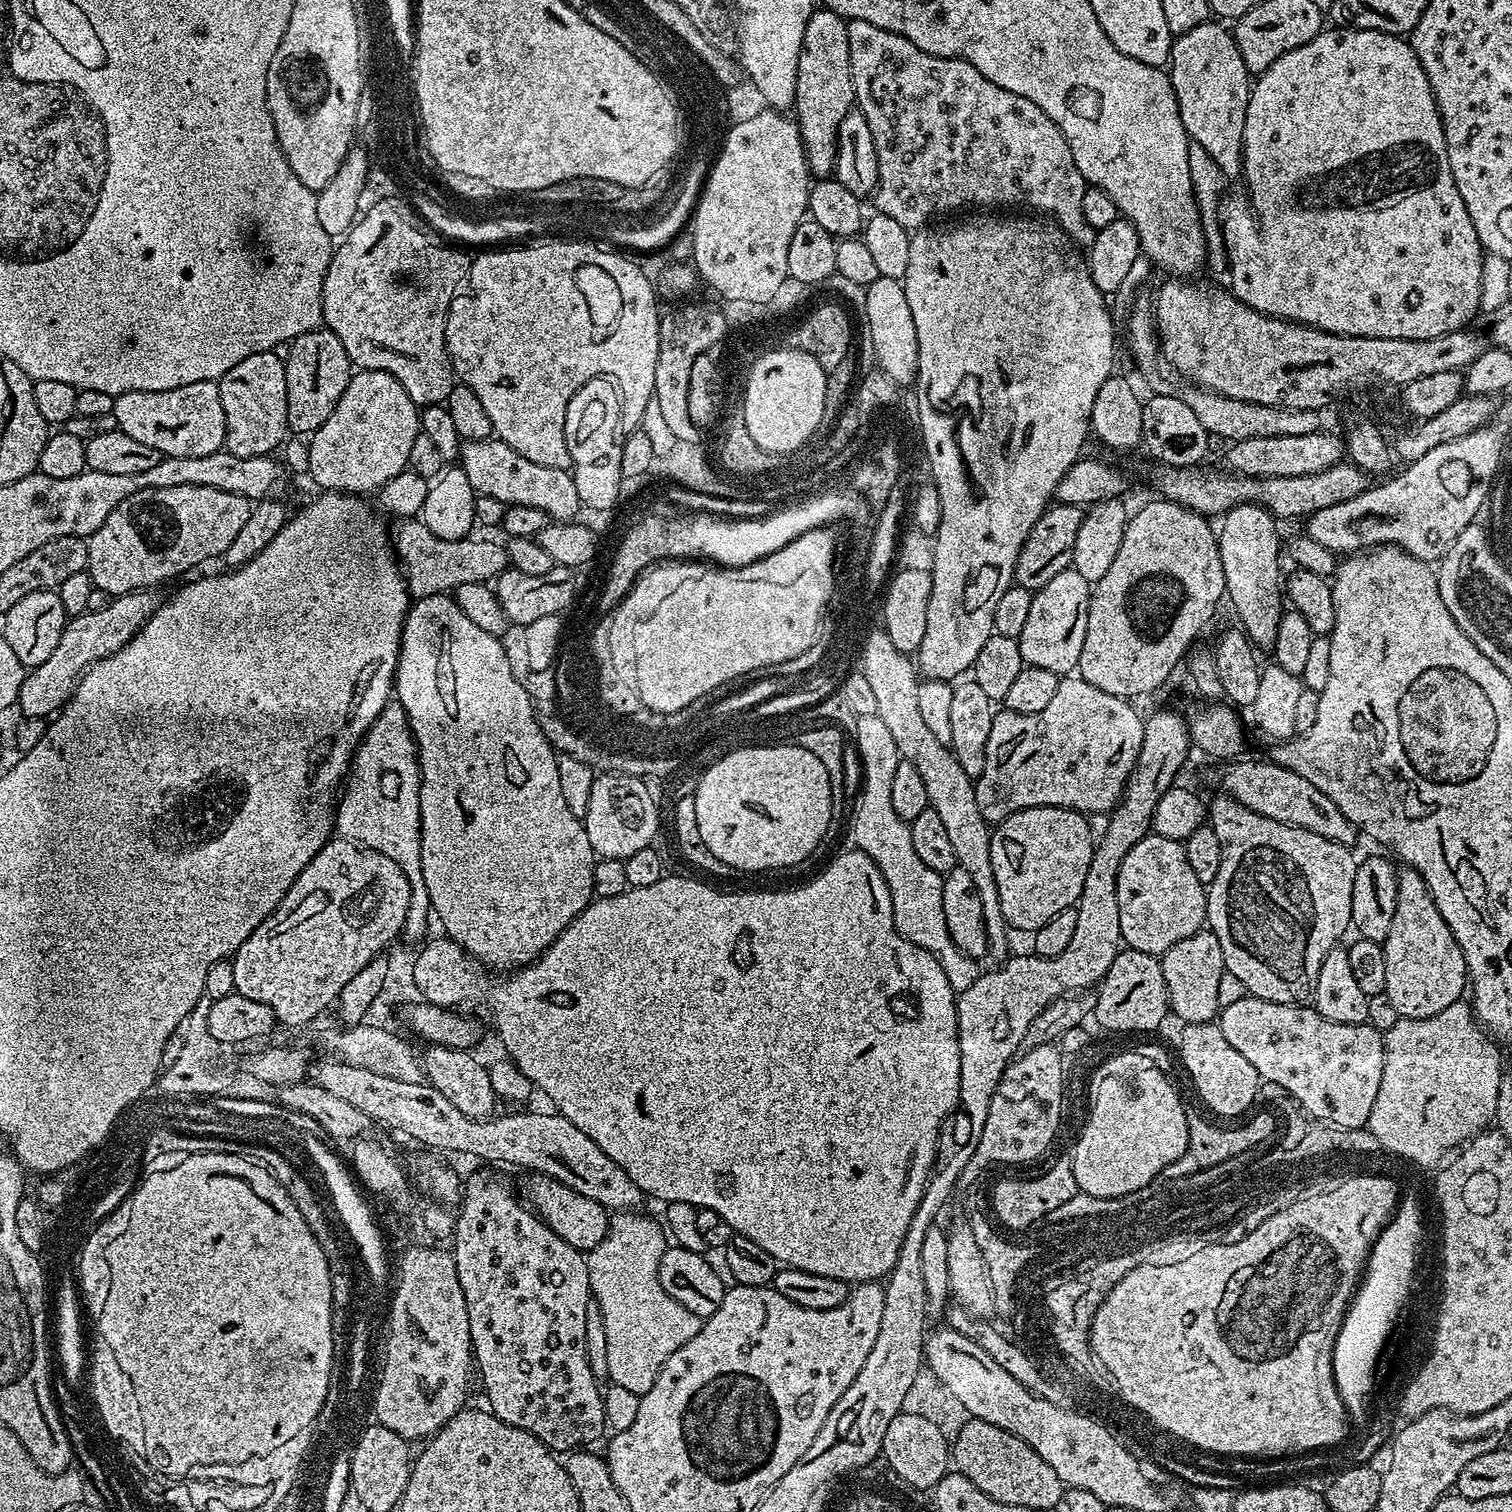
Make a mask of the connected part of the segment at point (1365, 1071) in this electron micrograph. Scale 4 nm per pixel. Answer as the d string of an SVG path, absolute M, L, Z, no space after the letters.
M1249 995L1242 997L1238 1002L1234 1002L1234 1006L1223 1008L1219 1013L1218 1023L1222 1034L1226 1034L1226 1042L1230 1042L1230 1046L1234 1046L1234 1050L1238 1050L1238 1054L1242 1054L1242 1058L1246 1058L1246 1062L1250 1062L1250 1066L1254 1066L1254 1070L1258 1070L1261 1081L1278 1082L1283 1089L1288 1091L1289 1097L1300 1104L1314 1118L1336 1123L1338 1128L1362 1128L1367 1125L1370 1110L1374 1110L1374 1098L1378 1098L1378 1086L1382 1086L1382 1070L1384 1069L1384 1038L1378 1029L1373 1028L1367 1022L1362 1024L1330 1022L1326 1018L1322 1018L1322 1014L1317 1012L1315 1007L1275 1004L1269 1000L1259 1000L1256 996Z

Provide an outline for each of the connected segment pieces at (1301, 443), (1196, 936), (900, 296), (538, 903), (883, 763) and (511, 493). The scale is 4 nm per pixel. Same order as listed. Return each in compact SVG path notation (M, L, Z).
M1325 430L1300 435L1254 437L1231 443L1226 454L1227 467L1243 476L1301 477L1320 473L1341 463L1346 454L1346 442L1341 435Z
M1201 930L1190 934L1190 938L1182 938L1182 942L1174 942L1170 950L1166 950L1160 957L1162 966L1162 978L1166 978L1166 990L1168 991L1168 1006L1173 1017L1177 1016L1184 1024L1206 1024L1217 1019L1221 1011L1218 1002L1218 981L1226 971L1222 958L1222 945L1218 938L1210 930Z
M880 276L866 286L866 340L872 343L876 355L875 367L897 386L911 385L918 370L918 330L914 330L914 314L910 314L910 302L906 302L906 290L901 281Z
M451 595L427 596L416 600L404 617L404 629L400 635L394 700L406 710L408 725L416 740L416 754L420 762L422 878L430 894L435 919L436 916L440 919L444 927L441 928L443 935L450 940L457 940L481 964L493 969L515 970L541 956L555 942L558 934L562 934L562 930L566 930L566 926L570 926L570 922L574 922L574 918L578 918L580 911L593 899L594 866L598 857L590 846L590 838L586 838L583 819L570 814L570 806L566 806L566 798L562 798L562 785L558 783L558 753L539 728L537 709L523 688L521 677L512 673L504 642L501 637L486 634L486 630L474 626L474 622L462 614Z
M866 714L855 717L856 723L856 752L860 755L860 764L864 767L864 792L856 796L856 805L852 808L852 840L857 849L865 852L868 857L878 866L882 878L890 892L890 902L894 910L894 926L914 946L922 946L930 954L938 958L942 970L946 970L946 978L950 982L953 992L959 994L970 990L974 982L982 971L981 965L971 956L963 956L954 946L950 938L950 930L946 930L946 914L942 914L942 886L944 877L941 873L930 870L922 858L918 858L918 853L914 851L914 842L910 842L909 821L898 818L898 813L894 811L894 801L890 798L890 785L894 782L894 770L898 770L900 761L900 751L895 744L890 730L878 718L876 714Z
M499 438L469 440L460 449L459 467L463 468L470 486L479 495L498 498L506 506L534 506L553 521L575 521L582 512L578 490L572 481L571 471L550 466L538 466L530 458L522 458L518 450L503 444Z

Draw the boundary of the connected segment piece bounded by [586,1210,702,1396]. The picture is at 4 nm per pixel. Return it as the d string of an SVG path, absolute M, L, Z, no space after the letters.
M636 1210L615 1213L611 1217L606 1238L602 1238L602 1242L598 1242L598 1246L587 1253L586 1259L592 1300L600 1305L602 1322L606 1326L608 1380L643 1396L646 1390L650 1390L650 1386L654 1386L654 1378L658 1378L666 1358L670 1358L674 1350L686 1346L686 1342L698 1334L702 1320L701 1317L690 1314L682 1302L674 1302L674 1298L662 1290L662 1282L658 1282L658 1262L666 1247L666 1232L659 1219L651 1220L648 1216L639 1216L640 1214Z

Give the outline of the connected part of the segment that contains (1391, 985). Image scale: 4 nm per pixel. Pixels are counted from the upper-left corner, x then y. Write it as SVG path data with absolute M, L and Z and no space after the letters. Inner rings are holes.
M1405 867L1398 875L1398 906L1394 906L1394 923L1390 925L1390 934L1384 939L1386 954L1386 986L1384 993L1394 1004L1397 1014L1405 1020L1425 1020L1446 1006L1457 1003L1460 996L1465 995L1469 983L1466 958L1454 938L1450 934L1450 926L1446 926L1446 918L1438 914L1438 906L1426 886L1426 882L1413 868Z

